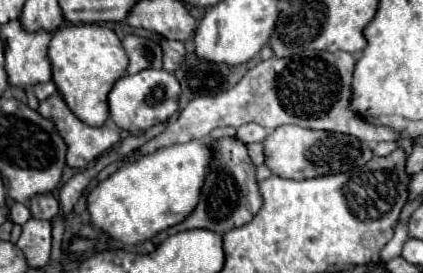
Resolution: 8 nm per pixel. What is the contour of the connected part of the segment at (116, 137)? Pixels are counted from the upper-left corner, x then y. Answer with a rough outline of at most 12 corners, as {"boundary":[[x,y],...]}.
{"boundary":[[56,91],[38,113],[68,145],[66,163],[86,167],[120,143],[112,127],[82,123]]}

